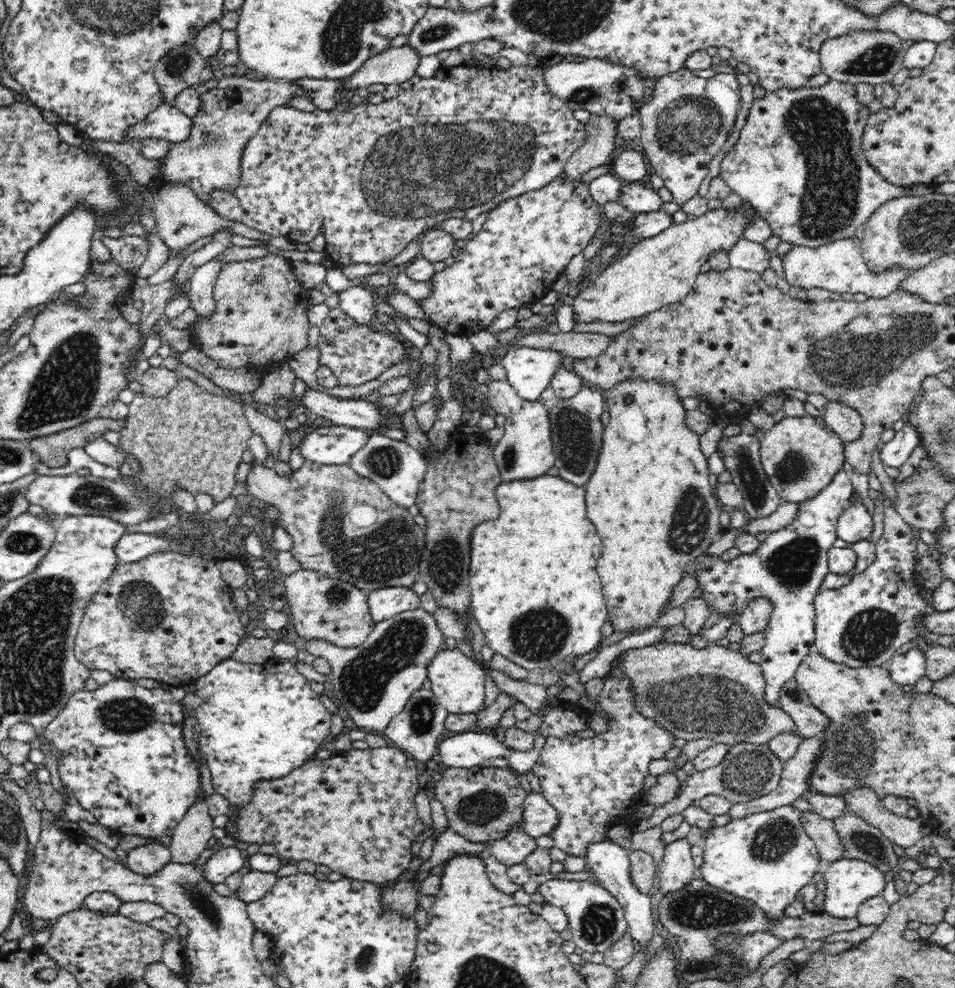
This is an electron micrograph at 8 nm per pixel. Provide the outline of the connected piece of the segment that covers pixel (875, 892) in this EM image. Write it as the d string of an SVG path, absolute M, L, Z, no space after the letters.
M843 856L834 863L824 864L825 873L825 900L824 911L834 918L854 918L861 904L874 896L878 896L884 890L886 881L884 873L878 871L874 865L864 861L850 859Z

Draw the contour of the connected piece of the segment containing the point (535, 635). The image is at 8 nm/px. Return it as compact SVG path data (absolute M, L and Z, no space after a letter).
M542 475L531 479L518 479L502 481L496 488L495 493L500 505L498 518L486 520L482 524L474 527L471 534L470 548L471 561L469 564L469 582L472 592L472 614L480 629L484 632L486 645L494 650L496 654L504 656L507 660L514 662L519 668L526 670L536 670L536 668L552 669L556 668L558 662L575 656L579 658L595 650L601 642L602 626L608 620L608 608L606 600L602 595L602 582L598 580L596 572L596 560L602 550L602 542L596 534L594 524L586 518L586 498L584 498L584 488L574 486L574 483L564 480L560 476Z

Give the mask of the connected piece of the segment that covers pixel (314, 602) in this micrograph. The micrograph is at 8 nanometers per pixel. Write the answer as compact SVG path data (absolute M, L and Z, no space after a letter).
M301 568L281 581L286 586L284 602L290 606L294 630L305 640L326 640L341 648L354 648L364 643L376 626L370 615L368 594L342 579Z

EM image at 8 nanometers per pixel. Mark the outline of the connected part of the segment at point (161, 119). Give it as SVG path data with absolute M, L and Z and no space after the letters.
M163 102L156 110L150 112L146 120L128 128L126 142L158 138L168 140L170 143L182 144L184 140L188 140L192 124L194 124L192 118L180 112L176 106Z

